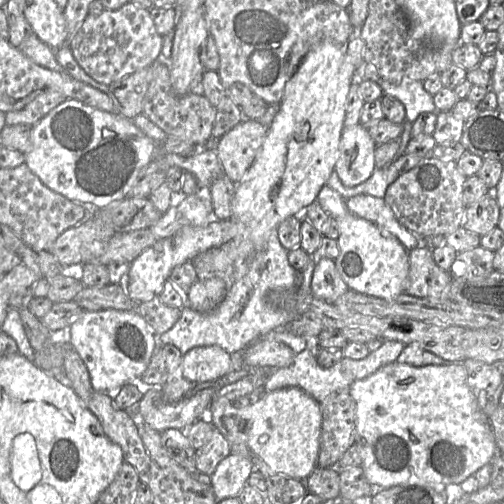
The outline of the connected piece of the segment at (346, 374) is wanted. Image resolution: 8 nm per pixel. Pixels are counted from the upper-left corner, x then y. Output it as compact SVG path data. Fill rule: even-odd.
M385 340L378 350L370 352L366 358L353 360L343 357L337 364L330 368L321 367L316 357L310 353L309 348L306 346L302 352L295 354L294 361L290 366L277 368L274 371L263 387L265 390L264 394L282 388L298 387L321 405L325 398L332 392L339 389L350 388L355 381L364 379L383 366L396 362L405 346L404 343L399 341Z

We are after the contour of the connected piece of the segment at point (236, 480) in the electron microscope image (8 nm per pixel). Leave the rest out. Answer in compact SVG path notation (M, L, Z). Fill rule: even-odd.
M230 453L219 462L211 476L216 499L237 497L254 470L250 458Z

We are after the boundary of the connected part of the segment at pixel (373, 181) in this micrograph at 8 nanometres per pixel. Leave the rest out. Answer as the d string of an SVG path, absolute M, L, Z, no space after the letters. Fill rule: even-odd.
M393 163L382 168L375 168L373 174L363 183L354 186L345 186L338 176L338 173L334 171L331 173L327 185L337 191L341 196L347 200L353 196L360 194L367 194L379 198L384 198L387 188L401 175Z

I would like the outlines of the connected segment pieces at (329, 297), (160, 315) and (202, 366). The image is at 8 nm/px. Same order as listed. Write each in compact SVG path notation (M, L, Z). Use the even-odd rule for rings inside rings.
M319 258L312 276L312 294L326 301L334 303L341 295L350 290L339 274L334 260Z
M160 296L136 304L136 311L158 337L170 330L181 316L181 309L165 305Z
M219 346L195 347L183 354L182 374L192 383L215 381L230 371L230 354Z

